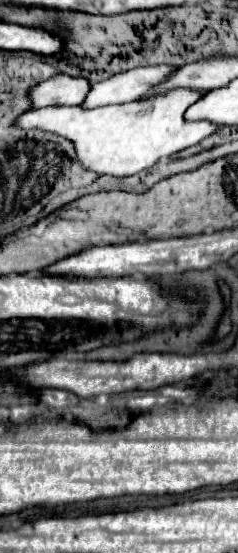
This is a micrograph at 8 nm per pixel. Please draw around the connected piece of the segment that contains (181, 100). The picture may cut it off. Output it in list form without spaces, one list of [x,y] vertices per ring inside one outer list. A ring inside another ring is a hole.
[[[175,88],[163,94],[117,104],[117,106],[101,106],[101,108],[81,108],[81,106],[55,106],[55,108],[39,108],[25,112],[19,116],[19,128],[39,128],[55,134],[63,134],[75,142],[77,158],[85,168],[91,168],[99,174],[113,176],[131,176],[141,170],[151,168],[159,158],[181,152],[189,146],[199,144],[203,138],[217,132],[221,126],[209,120],[187,122],[185,110],[201,100],[207,92],[197,88]]]

